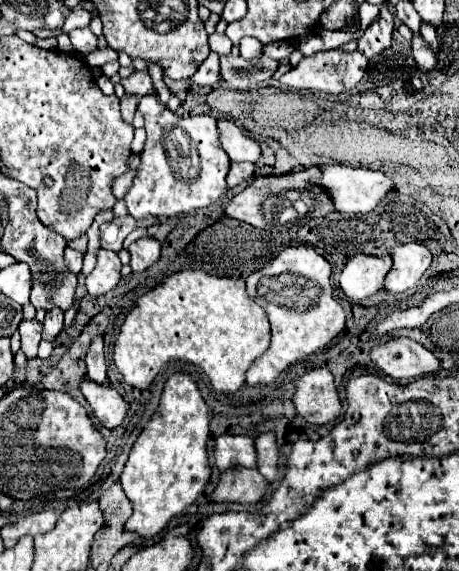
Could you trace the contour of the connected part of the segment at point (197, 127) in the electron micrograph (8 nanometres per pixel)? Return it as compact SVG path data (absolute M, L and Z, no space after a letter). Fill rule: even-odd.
M157 95L141 97L139 111L145 117L147 141L131 189L125 193L129 215L135 219L147 215L175 217L215 203L227 191L225 175L231 165L231 159L219 145L217 119L211 115L179 117L169 111Z

